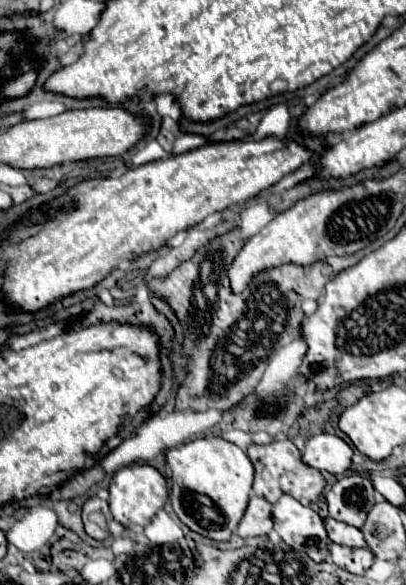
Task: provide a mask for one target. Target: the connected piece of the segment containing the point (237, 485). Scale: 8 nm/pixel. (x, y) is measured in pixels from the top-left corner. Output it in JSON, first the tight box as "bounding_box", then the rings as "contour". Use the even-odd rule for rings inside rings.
{"bounding_box":[166,436,254,542],"contour":[[[220,436],[196,438],[178,448],[170,448],[166,462],[172,468],[172,508],[176,516],[196,534],[216,542],[228,542],[236,532],[240,518],[248,506],[254,466],[244,450],[236,444],[226,442]],[[202,504],[202,506],[200,506]],[[204,504],[216,504],[206,506]]]}

